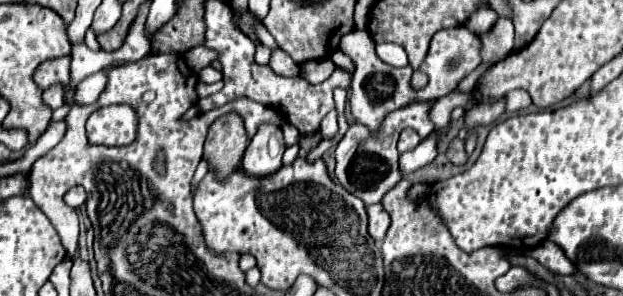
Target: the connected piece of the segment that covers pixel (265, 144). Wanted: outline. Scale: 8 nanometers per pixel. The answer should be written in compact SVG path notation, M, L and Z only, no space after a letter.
M271 125L261 127L245 149L245 155L241 159L241 171L255 179L273 175L281 169L283 151L285 145L281 129Z

